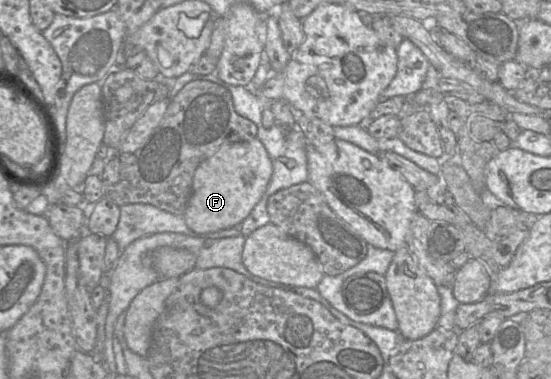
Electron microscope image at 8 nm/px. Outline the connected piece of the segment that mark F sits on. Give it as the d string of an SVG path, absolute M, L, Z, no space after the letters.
M258 138L223 144L194 173L192 195L182 215L186 225L197 234L207 234L241 224L263 197L272 173L272 159Z

